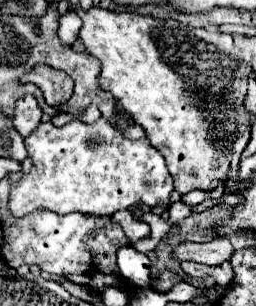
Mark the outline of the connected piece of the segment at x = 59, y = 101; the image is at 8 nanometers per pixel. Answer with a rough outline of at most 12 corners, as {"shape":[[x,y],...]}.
{"shape":[[39,63],[21,81],[37,85],[51,107],[73,95],[73,79]]}

